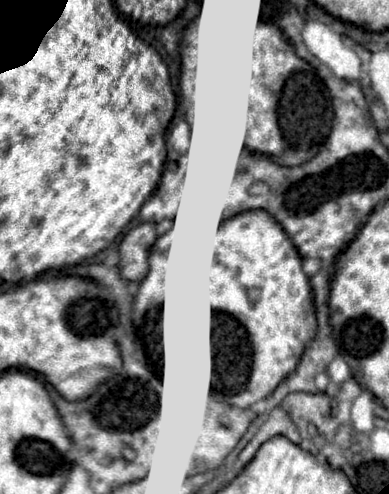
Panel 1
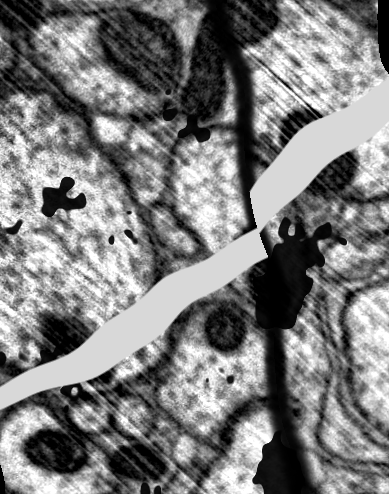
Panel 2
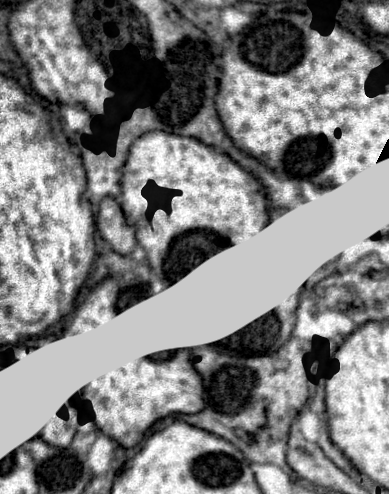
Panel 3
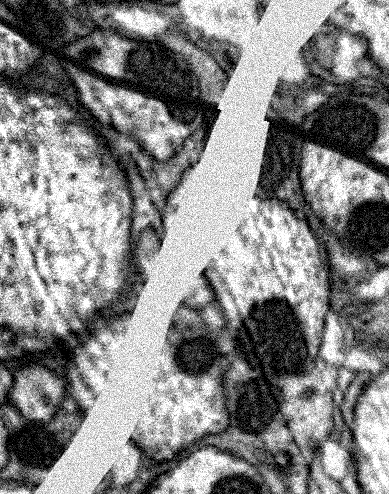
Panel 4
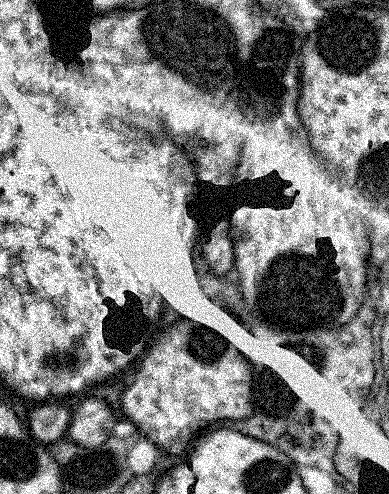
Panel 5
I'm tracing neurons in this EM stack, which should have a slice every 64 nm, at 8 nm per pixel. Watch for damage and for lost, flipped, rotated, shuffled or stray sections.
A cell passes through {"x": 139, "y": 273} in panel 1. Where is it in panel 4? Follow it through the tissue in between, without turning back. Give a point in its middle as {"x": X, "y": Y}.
{"x": 149, "y": 256}

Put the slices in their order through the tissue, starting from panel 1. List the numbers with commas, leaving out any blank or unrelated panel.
1, 2, 5, 3, 4

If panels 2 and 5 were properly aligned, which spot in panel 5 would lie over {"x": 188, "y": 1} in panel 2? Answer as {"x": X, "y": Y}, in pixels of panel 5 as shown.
{"x": 250, "y": 3}

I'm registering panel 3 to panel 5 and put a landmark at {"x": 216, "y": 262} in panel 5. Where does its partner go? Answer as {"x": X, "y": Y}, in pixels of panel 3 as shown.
{"x": 120, "y": 242}

